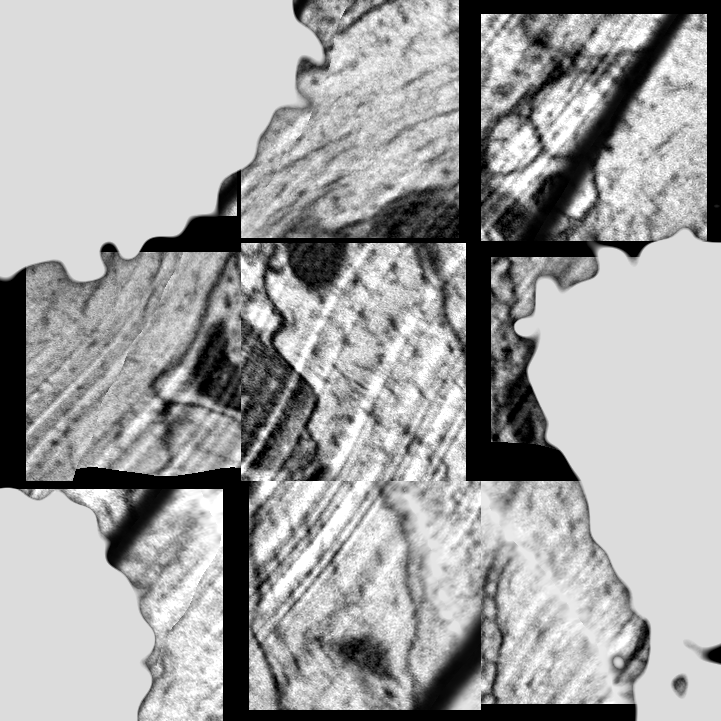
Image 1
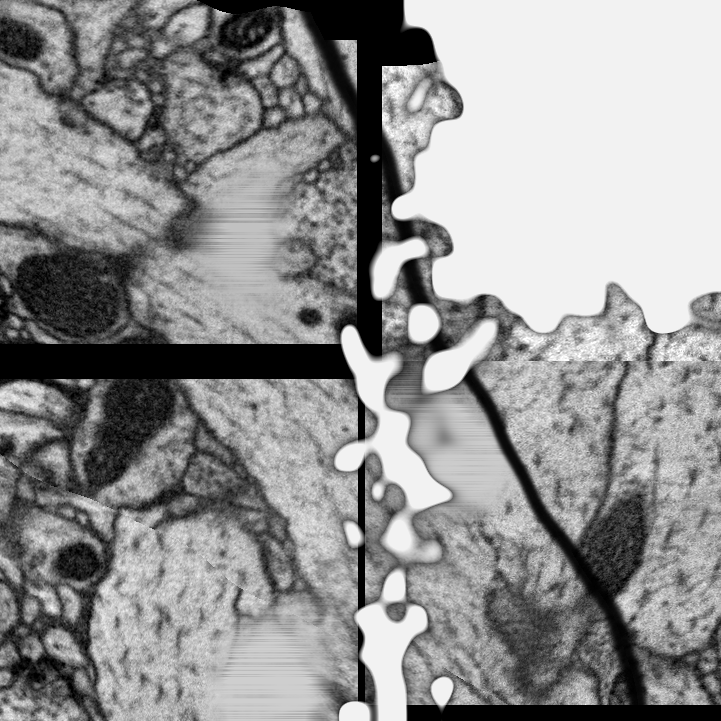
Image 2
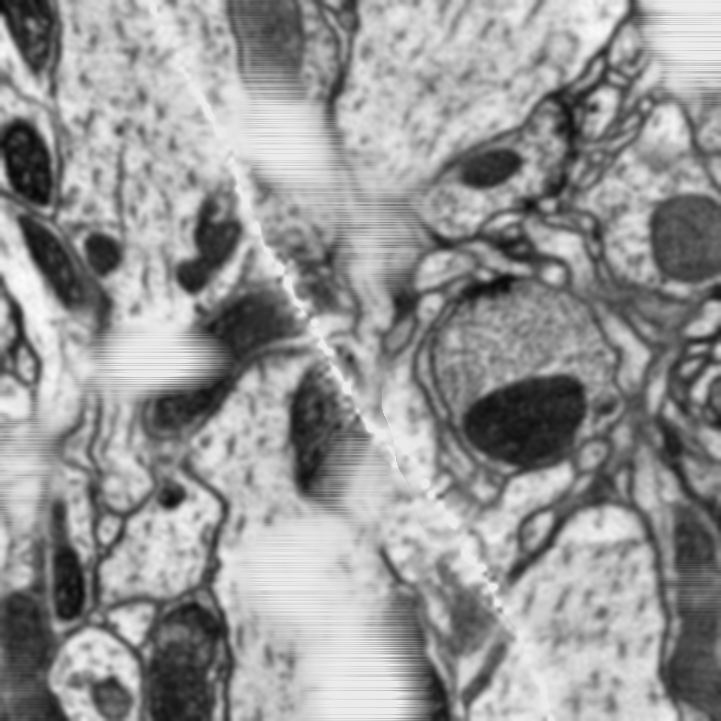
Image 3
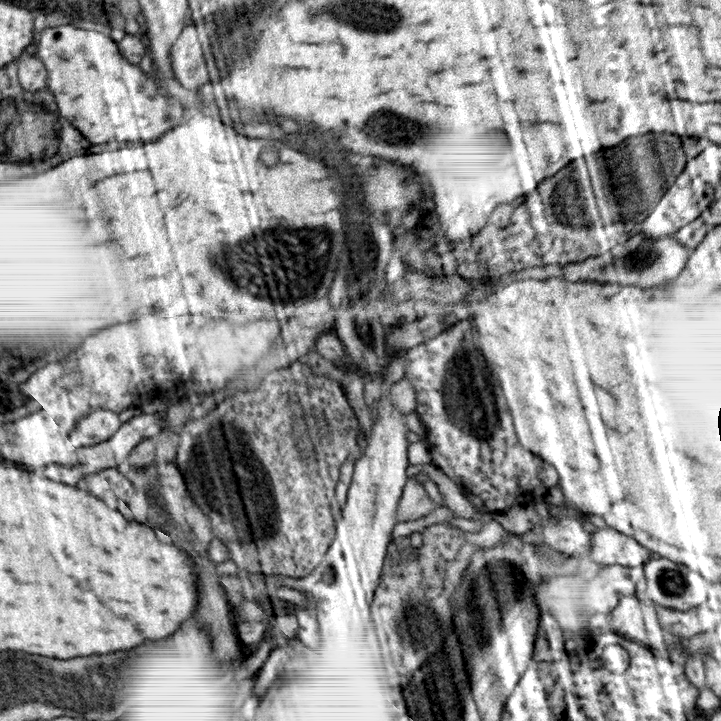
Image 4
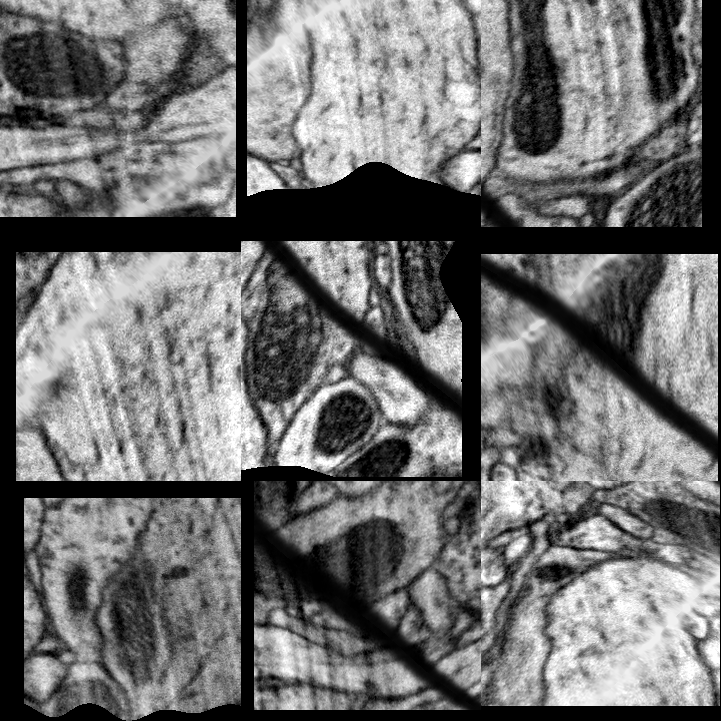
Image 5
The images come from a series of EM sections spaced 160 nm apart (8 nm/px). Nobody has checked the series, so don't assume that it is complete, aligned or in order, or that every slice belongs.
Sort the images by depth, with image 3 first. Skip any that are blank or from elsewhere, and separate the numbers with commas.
3, 4, 5, 2, 1

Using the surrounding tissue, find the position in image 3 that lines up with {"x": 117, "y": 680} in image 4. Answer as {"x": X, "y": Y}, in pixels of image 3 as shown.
{"x": 697, "y": 569}

